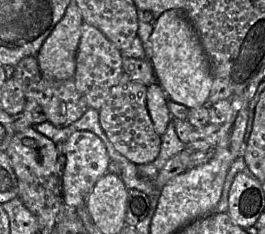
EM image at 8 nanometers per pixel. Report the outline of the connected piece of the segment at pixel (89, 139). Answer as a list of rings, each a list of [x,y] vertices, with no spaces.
[[[78,130],[64,142],[66,165],[62,173],[62,195],[65,207],[84,207],[85,202],[100,177],[108,172],[110,158],[102,140],[93,132]]]

